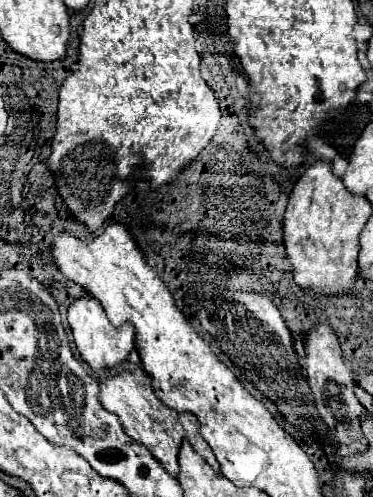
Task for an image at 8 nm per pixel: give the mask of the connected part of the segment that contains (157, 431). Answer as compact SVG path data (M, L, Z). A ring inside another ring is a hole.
M143 369L123 371L121 375L105 379L105 383L101 385L101 403L109 413L115 413L119 417L125 433L129 433L141 445L145 445L149 449L149 453L165 467L165 471L169 475L177 477L177 473L179 473L177 453L181 449L183 439L187 439L193 445L193 451L203 455L207 459L207 463L213 467L213 471L217 475L221 475L221 469L219 469L219 463L217 463L213 451L207 447L205 439L199 433L197 417L189 415L189 413L179 413L179 411L175 413L173 409L165 407L165 403L161 403L161 399L157 399L157 395L151 387L151 381Z

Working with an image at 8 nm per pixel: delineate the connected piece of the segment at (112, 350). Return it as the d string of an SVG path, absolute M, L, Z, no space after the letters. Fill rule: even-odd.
M85 295L69 305L67 321L69 321L71 333L75 339L73 343L81 359L85 359L85 363L93 371L105 371L105 369L119 367L123 361L127 361L129 353L133 351L133 339L135 339L133 327L129 327L129 323L125 323L125 327L113 327L105 315L105 309L91 295Z

